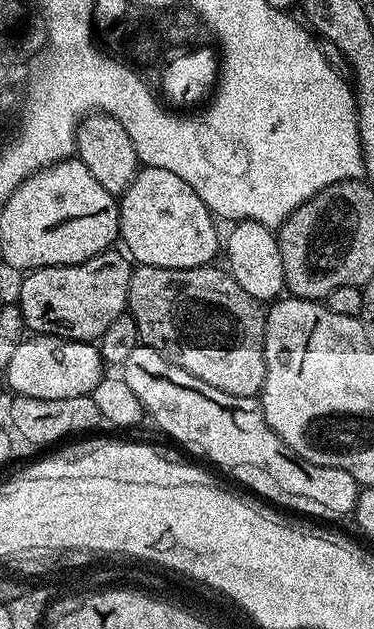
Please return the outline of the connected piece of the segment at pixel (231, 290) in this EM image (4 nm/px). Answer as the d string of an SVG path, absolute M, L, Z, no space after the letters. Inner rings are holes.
M214 264L188 269L149 267L140 265L132 268L127 309L137 323L140 342L157 351L169 363L197 375L209 387L225 391L225 395L258 398L265 383L265 309L254 301L249 291L244 291L237 279L231 277L226 268L215 269Z

